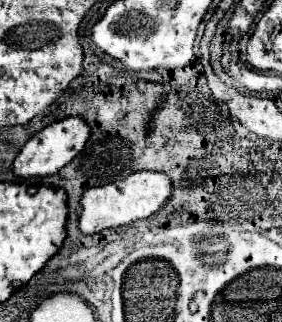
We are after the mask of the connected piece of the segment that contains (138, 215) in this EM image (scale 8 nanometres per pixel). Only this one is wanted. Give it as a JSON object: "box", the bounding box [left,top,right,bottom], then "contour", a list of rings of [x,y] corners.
{"box":[78,171,172,233],"contour":[[[138,171],[128,175],[126,179],[120,179],[102,187],[86,189],[80,199],[82,213],[78,219],[78,227],[82,233],[100,233],[110,227],[120,227],[120,225],[128,225],[132,221],[150,217],[164,207],[166,199],[170,197],[170,191],[172,191],[170,177],[156,171]]]}

